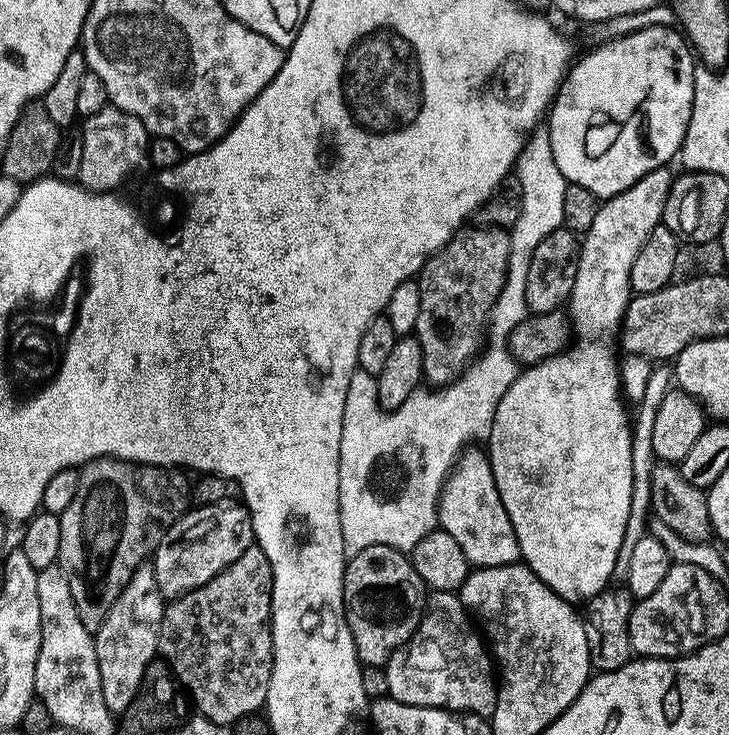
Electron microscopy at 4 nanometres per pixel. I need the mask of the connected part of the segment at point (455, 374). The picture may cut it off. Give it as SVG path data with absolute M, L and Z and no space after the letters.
M465 226L424 264L418 283L422 310L414 333L422 346L424 380L432 386L453 384L476 359L486 340L486 325L506 282L511 235L502 228Z

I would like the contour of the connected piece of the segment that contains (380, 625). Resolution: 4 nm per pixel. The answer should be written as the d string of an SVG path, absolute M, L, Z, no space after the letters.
M366 546L366 550L355 553L345 563L344 566L344 621L350 626L350 634L354 638L354 646L356 647L356 657L360 659L361 665L364 666L384 666L387 665L388 659L394 655L402 645L416 632L416 627L420 625L420 620L424 617L424 609L430 595L429 589L426 587L423 578L416 573L411 559L405 553L399 552L396 548L390 546Z

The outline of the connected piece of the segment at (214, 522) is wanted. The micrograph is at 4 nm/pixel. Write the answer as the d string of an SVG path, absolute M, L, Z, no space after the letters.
M240 502L205 504L193 507L178 517L174 526L166 530L154 553L154 567L158 590L165 598L175 598L210 582L234 558L242 558L247 548L253 547L252 515Z

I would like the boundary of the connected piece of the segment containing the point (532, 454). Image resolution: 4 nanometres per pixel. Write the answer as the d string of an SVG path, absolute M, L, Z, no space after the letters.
M667 167L650 170L650 174L638 178L634 186L601 203L590 230L583 233L580 254L576 258L578 274L574 278L572 297L566 305L574 339L556 356L525 367L516 375L510 390L502 394L498 410L494 410L494 422L486 437L498 498L502 498L506 514L510 514L510 526L514 526L514 538L518 538L520 547L520 560L534 570L550 590L569 602L587 602L605 591L612 571L615 573L620 563L620 547L630 518L632 497L632 425L630 412L620 401L620 368L616 365L617 349L613 340L634 295L630 286L630 266L634 266L638 250L642 250L646 238L650 238L650 230L664 218L666 198L674 179L673 173L668 171Z

